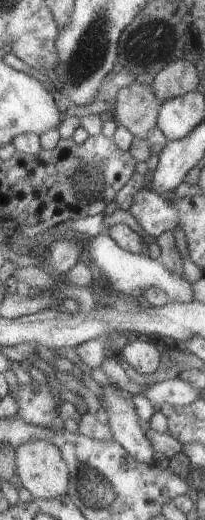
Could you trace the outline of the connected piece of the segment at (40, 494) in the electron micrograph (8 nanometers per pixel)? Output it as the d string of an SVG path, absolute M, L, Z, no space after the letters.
M32 438L17 448L17 481L34 498L52 499L67 494L70 468L52 442Z

